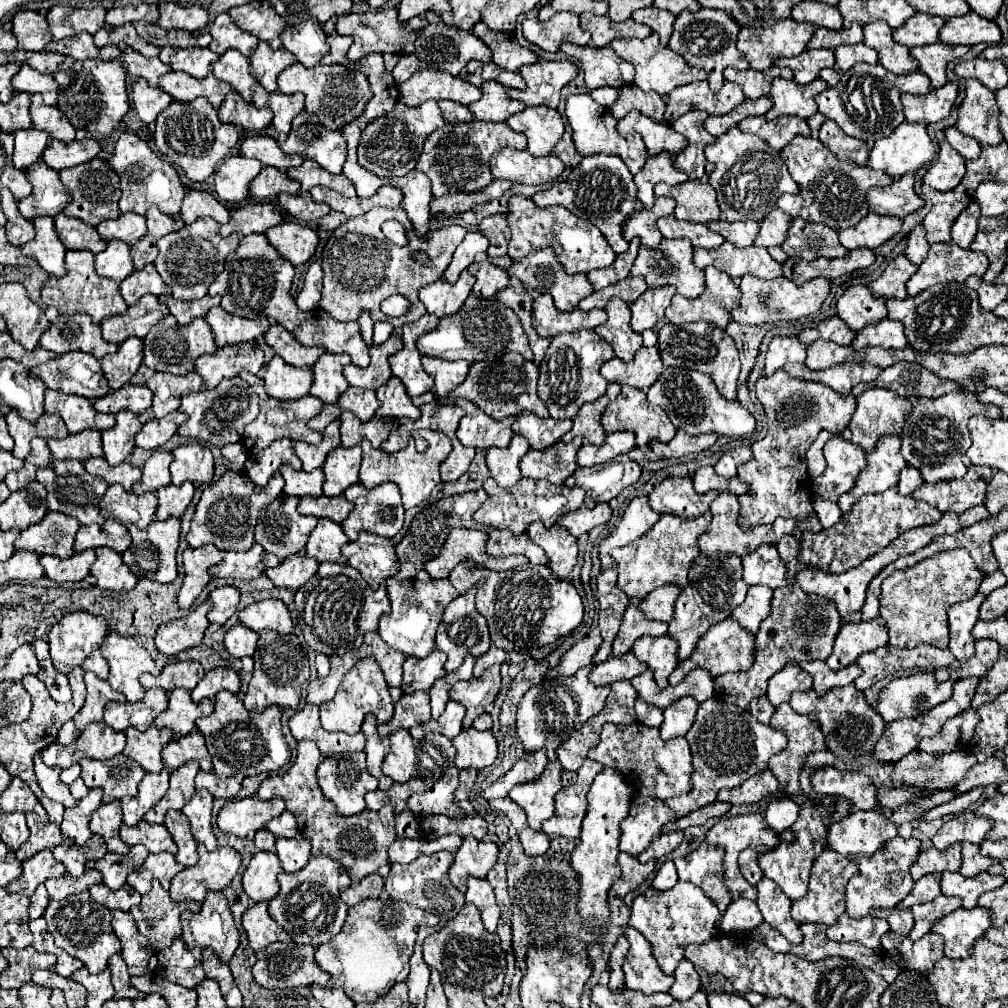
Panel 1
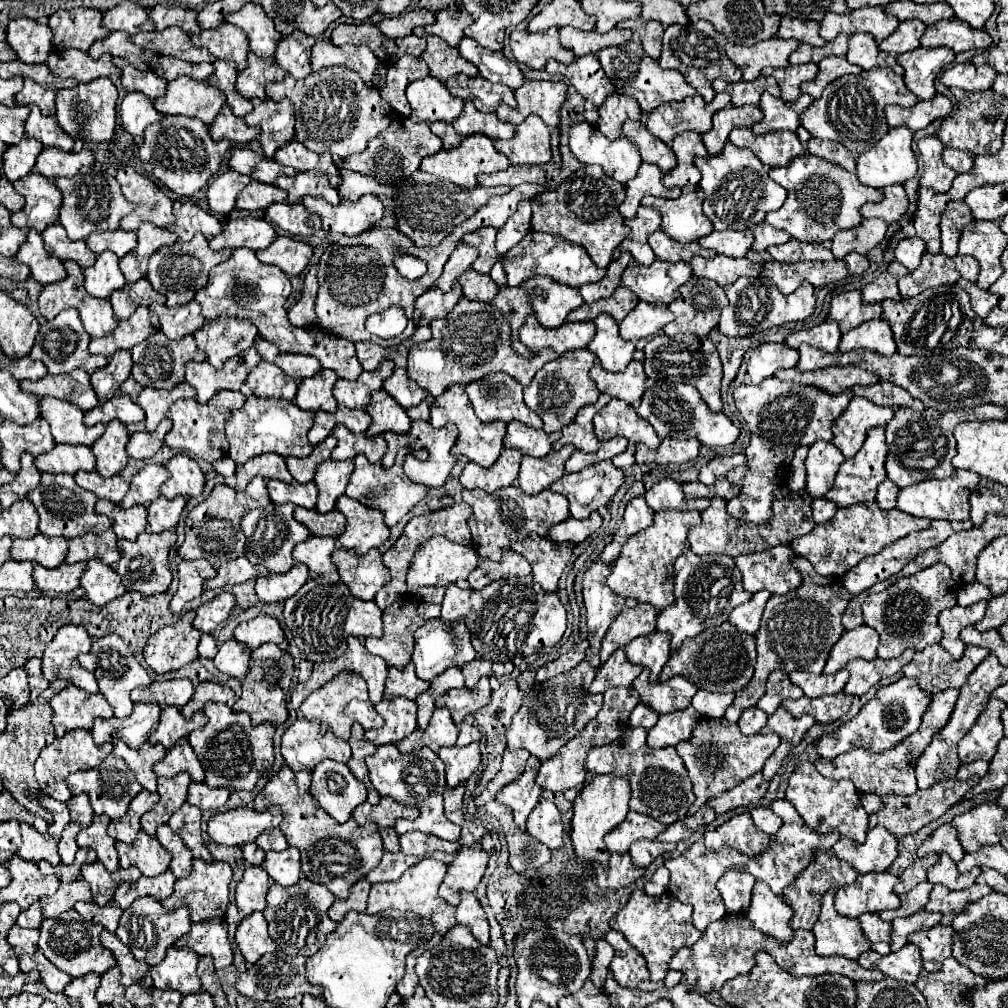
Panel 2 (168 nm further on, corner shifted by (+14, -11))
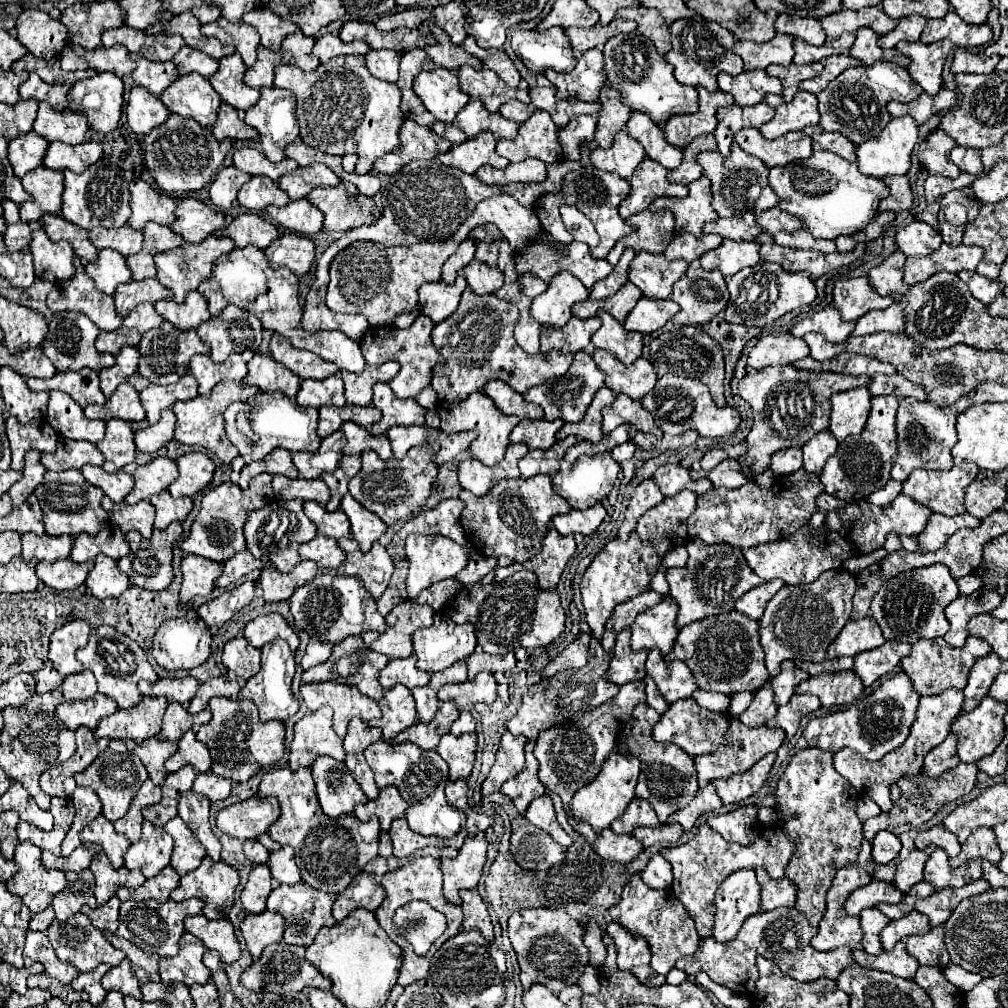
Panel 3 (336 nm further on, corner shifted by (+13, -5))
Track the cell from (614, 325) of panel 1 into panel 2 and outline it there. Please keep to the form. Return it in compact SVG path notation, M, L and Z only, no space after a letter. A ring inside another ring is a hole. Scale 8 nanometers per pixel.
M599 314L595 318L595 338L589 342L589 350L599 358L599 364L609 372L621 372L627 368L627 364L633 360L635 344L629 340L623 340L619 336L617 322L607 316Z

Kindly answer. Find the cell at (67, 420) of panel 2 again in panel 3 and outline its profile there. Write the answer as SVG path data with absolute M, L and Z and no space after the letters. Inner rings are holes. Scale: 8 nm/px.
M50 392L48 402L48 424L56 430L56 434L72 440L86 440L86 442L100 442L104 438L106 422L102 420L88 420L78 408L78 404L64 392Z

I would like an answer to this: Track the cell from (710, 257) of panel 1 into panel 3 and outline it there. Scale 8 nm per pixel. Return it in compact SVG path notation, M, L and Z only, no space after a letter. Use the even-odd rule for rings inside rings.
M724 240L718 250L710 250L710 254L704 254L700 258L700 264L706 270L720 270L724 276L734 276L738 270L758 264L758 250L760 244L756 240Z

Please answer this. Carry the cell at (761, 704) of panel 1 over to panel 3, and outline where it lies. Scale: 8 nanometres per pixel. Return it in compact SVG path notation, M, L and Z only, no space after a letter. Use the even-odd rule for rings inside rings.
M766 684L754 694L752 704L738 716L738 720L742 720L750 728L762 726L776 716L776 710L778 706L774 704L774 690L770 688L770 684Z

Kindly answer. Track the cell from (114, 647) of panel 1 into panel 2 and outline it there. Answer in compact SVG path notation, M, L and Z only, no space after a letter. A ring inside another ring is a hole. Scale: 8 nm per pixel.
M113 634L95 640L91 646L91 652L81 654L79 662L85 670L89 670L97 678L99 690L105 696L105 700L111 704L117 718L127 718L131 714L131 710L133 710L133 702L129 698L131 690L135 686L147 686L151 682L149 670L143 664L139 664L137 658L129 652L127 644L119 636L113 636Z

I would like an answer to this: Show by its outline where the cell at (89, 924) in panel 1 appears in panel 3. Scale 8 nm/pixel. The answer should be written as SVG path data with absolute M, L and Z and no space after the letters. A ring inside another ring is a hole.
M74 914L64 922L54 920L52 926L48 928L48 938L50 938L58 958L66 964L76 966L80 972L90 972L102 962L106 962L110 966L118 966L126 958L126 954L122 954L122 950L116 950L114 946L110 946L110 942L104 938L104 934L98 928L94 928L84 914Z

